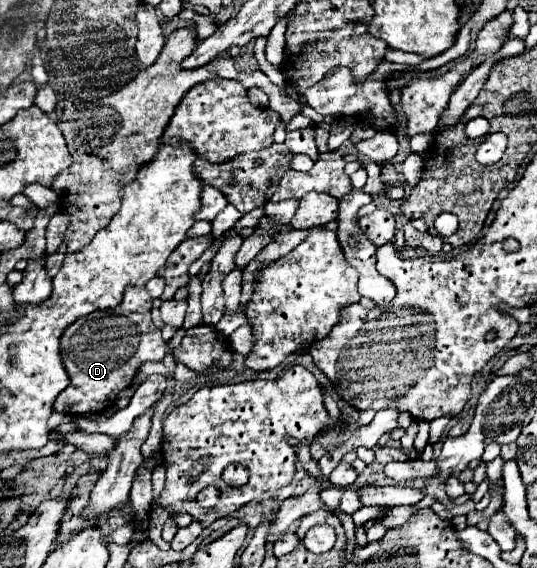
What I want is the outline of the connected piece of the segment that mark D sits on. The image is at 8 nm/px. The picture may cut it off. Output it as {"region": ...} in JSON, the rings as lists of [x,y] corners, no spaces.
{"region":[[[128,286],[122,302],[114,310],[106,310],[100,318],[78,318],[60,338],[60,356],[68,372],[70,384],[56,398],[56,412],[80,416],[98,414],[110,408],[118,394],[128,388],[146,360],[162,360],[166,342],[150,318],[152,298],[144,286]]]}

